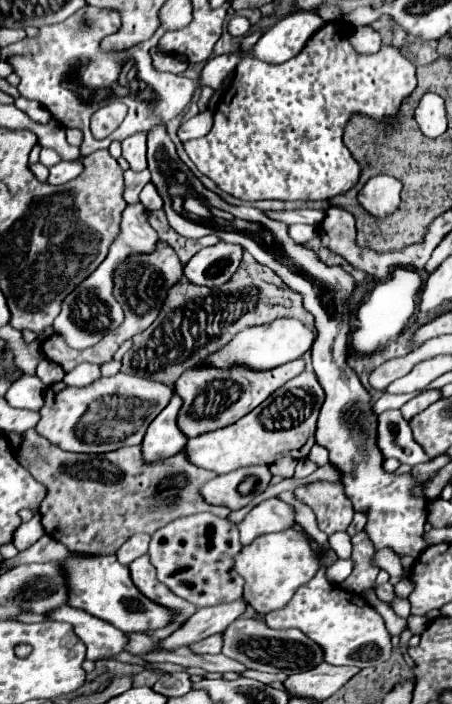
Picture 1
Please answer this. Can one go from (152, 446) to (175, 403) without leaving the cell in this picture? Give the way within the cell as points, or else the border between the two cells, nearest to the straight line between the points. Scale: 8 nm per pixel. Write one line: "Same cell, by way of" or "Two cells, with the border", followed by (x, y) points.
Same cell, by way of (158, 423)

